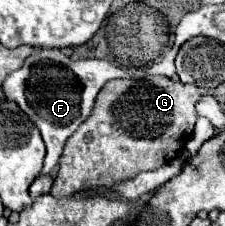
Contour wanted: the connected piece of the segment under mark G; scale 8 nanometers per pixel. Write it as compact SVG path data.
M147 76L143 80L111 80L107 82L93 106L91 116L85 120L83 126L67 140L57 178L51 188L51 196L65 198L73 196L77 192L85 192L87 188L109 188L113 190L115 184L123 180L135 178L143 170L155 170L173 158L177 158L177 152L185 148L185 142L189 140L197 112L195 104L201 98L201 90L193 84L183 84L179 80L167 78L167 76Z

